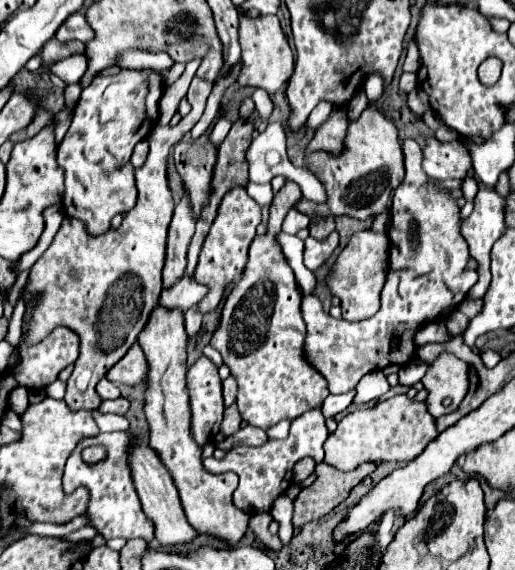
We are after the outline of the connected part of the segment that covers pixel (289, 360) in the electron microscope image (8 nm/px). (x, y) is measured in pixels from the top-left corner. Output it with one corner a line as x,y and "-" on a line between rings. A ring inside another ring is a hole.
287,180
273,196
273,220
267,222
267,232
253,240
245,272
227,296
219,328
211,336
211,346
223,356
223,362
229,366
231,376
239,384
237,406
243,420
265,430
281,420
293,420
299,414
321,406
329,396
327,380
323,380
321,372
311,366
303,354
307,338
307,326
303,324
303,316
299,312
303,292
281,244
277,242
283,216
301,198
301,188
293,180

